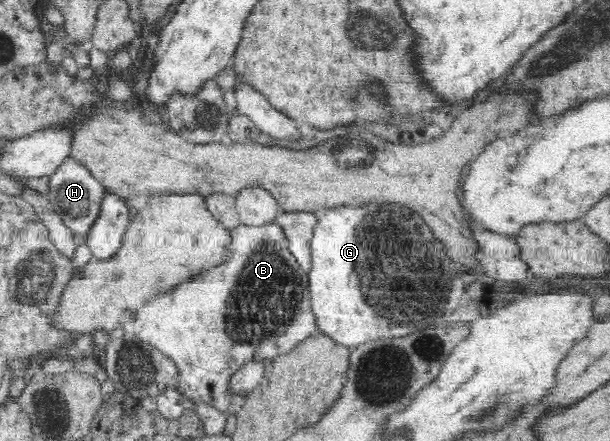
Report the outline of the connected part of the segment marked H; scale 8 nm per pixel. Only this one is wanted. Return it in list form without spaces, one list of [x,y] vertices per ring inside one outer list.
[[[67,156],[50,175],[48,184],[49,191],[46,196],[53,204],[58,216],[63,220],[64,225],[74,232],[76,239],[85,241],[89,228],[100,210],[100,201],[105,188],[85,165],[71,156]]]

